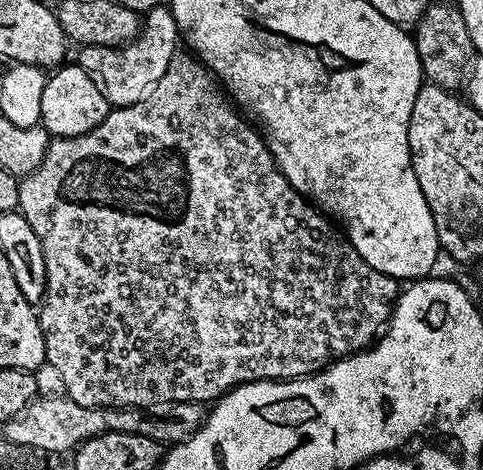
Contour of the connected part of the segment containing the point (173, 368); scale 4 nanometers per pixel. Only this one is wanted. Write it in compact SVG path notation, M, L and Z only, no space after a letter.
M177 53L173 55L166 73L162 73L162 77L154 85L150 97L142 97L142 101L138 101L134 105L112 107L103 121L94 129L90 129L90 133L82 133L78 137L66 137L65 139L53 138L46 149L46 157L42 157L42 165L38 165L38 169L34 169L34 173L20 179L20 206L18 210L26 217L26 221L30 221L30 229L34 229L34 233L38 233L38 241L42 241L42 253L46 257L46 285L48 287L44 291L42 306L38 311L40 328L44 338L44 358L46 362L55 365L60 370L62 385L68 398L78 401L78 405L83 407L146 407L149 409L166 403L208 405L219 399L221 395L225 395L227 391L233 391L235 387L243 383L253 383L263 379L301 379L303 375L311 375L312 372L327 367L337 357L365 350L388 326L388 318L392 316L392 309L396 306L396 296L402 290L401 284L397 280L391 279L386 273L366 265L366 261L362 261L362 257L354 249L352 242L348 240L347 234L340 229L335 231L331 227L333 224L309 200L292 188L290 181L286 181L286 177L278 169L263 134L255 126L252 128L247 121L249 122L230 102L229 96L222 90L221 84L217 82L212 72L195 55Z

